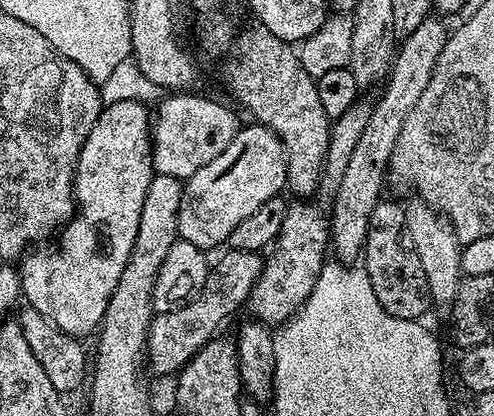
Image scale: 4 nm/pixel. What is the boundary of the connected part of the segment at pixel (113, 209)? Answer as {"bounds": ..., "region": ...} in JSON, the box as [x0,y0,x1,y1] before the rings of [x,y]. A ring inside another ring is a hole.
{"bounds":[19,98,155,340],"region":[[[129,98],[123,99],[122,102],[113,102],[110,104],[110,106],[108,103],[108,105],[106,105],[104,109],[102,109],[102,112],[99,115],[99,117],[97,117],[97,119],[95,120],[95,124],[91,128],[91,132],[87,132],[87,140],[83,144],[83,148],[81,149],[81,152],[79,154],[79,160],[77,161],[77,171],[73,173],[73,197],[75,199],[75,213],[73,217],[70,218],[69,221],[65,223],[63,229],[60,231],[59,239],[61,238],[61,243],[59,243],[58,246],[54,248],[54,250],[41,250],[45,248],[30,249],[28,253],[26,253],[24,257],[20,259],[20,262],[19,262],[19,271],[20,271],[20,276],[21,276],[21,293],[23,295],[24,301],[25,300],[29,301],[26,303],[28,303],[28,305],[32,308],[32,310],[34,310],[35,312],[39,312],[43,316],[47,316],[47,320],[51,320],[51,324],[55,324],[55,328],[59,328],[61,331],[63,331],[63,333],[70,334],[70,336],[72,336],[73,338],[81,340],[81,339],[84,339],[83,337],[84,334],[89,334],[92,332],[92,330],[94,333],[94,331],[96,331],[98,327],[100,327],[101,321],[103,320],[103,316],[107,312],[107,304],[111,300],[111,296],[113,295],[113,293],[115,292],[115,288],[119,284],[119,276],[123,276],[123,268],[127,268],[127,256],[131,256],[131,248],[135,248],[135,236],[139,236],[139,216],[143,212],[143,200],[147,196],[147,188],[151,184],[151,180],[153,179],[154,173],[155,171],[153,169],[153,135],[151,133],[150,107],[148,110],[148,108],[145,107],[143,103],[132,102],[132,100]],[[96,230],[97,230],[97,238],[99,241],[101,241],[101,254],[93,254],[93,233],[95,233]]]}

